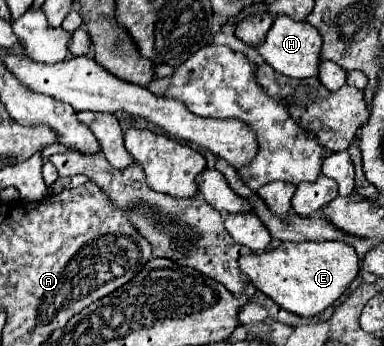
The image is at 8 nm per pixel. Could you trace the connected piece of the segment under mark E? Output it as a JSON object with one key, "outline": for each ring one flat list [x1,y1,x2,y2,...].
{"outline":[[279,242,279,246,275,250,267,250,267,252,251,252,247,256,239,258,239,268,243,274,249,276,251,284,261,290,263,294,267,294,269,298,273,298,281,308,299,314,299,316,315,316,319,312,323,312,329,304,333,304,349,286,349,282,357,276,359,272,359,256,355,252,353,246,345,244,345,242]]}

